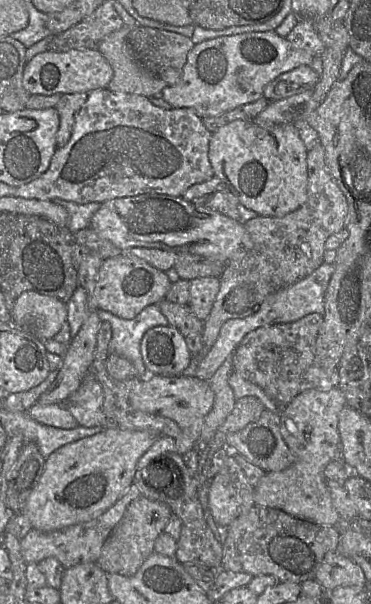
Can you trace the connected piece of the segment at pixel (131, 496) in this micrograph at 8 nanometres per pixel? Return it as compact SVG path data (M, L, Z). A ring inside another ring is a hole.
M132 483L126 493L114 505L92 520L70 525L60 530L43 532L32 528L21 540L21 553L26 563L39 563L48 558L56 558L65 569L79 563L94 563L100 557L102 546L124 515L128 505L141 495Z

